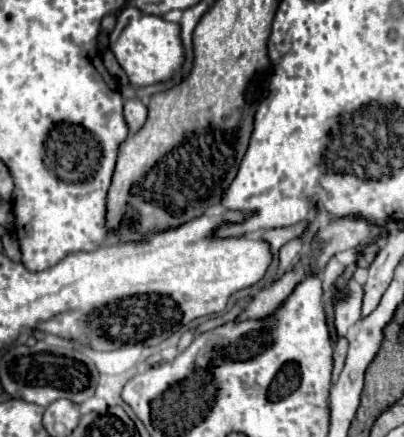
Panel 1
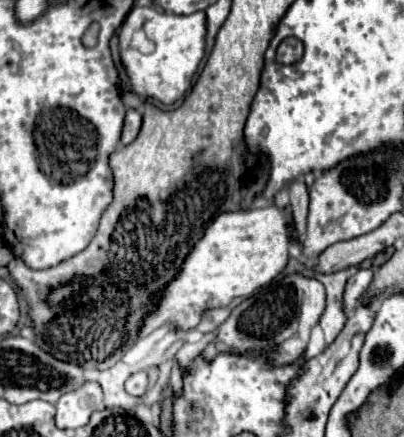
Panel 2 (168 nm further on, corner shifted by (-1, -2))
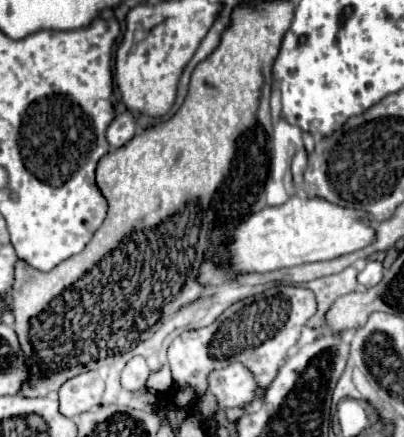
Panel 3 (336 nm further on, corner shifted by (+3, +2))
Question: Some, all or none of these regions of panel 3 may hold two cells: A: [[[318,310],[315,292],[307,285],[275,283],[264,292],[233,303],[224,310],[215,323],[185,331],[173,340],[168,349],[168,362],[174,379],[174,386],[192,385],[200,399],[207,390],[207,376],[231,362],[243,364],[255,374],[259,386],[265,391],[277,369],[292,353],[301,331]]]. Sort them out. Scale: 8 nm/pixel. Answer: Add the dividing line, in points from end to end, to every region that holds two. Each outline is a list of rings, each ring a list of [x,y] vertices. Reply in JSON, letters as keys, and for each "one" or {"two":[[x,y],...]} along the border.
{"A":"one"}

